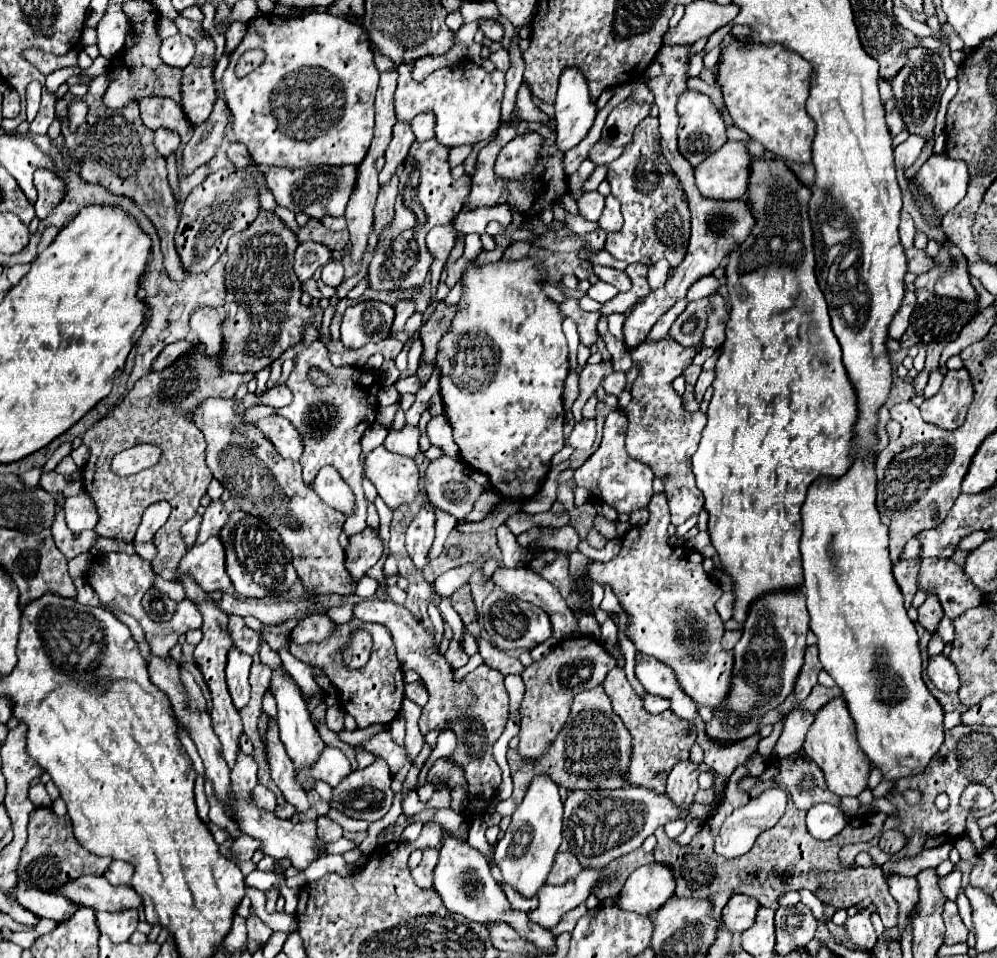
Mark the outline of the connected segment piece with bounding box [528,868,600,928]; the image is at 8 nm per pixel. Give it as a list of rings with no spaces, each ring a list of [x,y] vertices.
[[[584,868],[574,880],[564,886],[542,886],[538,892],[538,908],[528,912],[528,918],[544,928],[554,928],[566,912],[584,902],[594,886],[600,884],[600,870]]]

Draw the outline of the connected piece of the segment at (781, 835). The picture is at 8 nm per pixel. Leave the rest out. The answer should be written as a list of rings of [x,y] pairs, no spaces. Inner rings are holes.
[[[738,766],[736,772],[730,776],[728,786],[726,786],[726,800],[718,806],[716,814],[710,816],[702,830],[692,838],[692,842],[688,846],[680,846],[676,840],[668,838],[664,828],[660,826],[660,830],[654,832],[658,844],[654,848],[654,858],[656,862],[664,862],[670,864],[676,876],[676,894],[680,896],[708,896],[714,900],[714,908],[716,908],[716,918],[720,918],[722,908],[726,906],[728,898],[734,894],[748,894],[752,898],[756,898],[760,902],[760,906],[768,906],[768,908],[778,908],[778,896],[782,892],[788,890],[798,890],[798,888],[806,888],[812,890],[822,902],[832,904],[836,910],[838,908],[850,908],[858,902],[870,900],[870,904],[876,906],[882,924],[886,928],[894,928],[896,926],[896,916],[898,916],[898,904],[896,900],[890,896],[888,892],[888,882],[886,876],[880,868],[860,868],[860,866],[850,866],[844,868],[840,864],[838,852],[842,846],[852,844],[852,842],[868,842],[872,840],[884,826],[886,814],[878,812],[878,814],[864,814],[864,816],[856,816],[850,818],[844,832],[840,832],[838,836],[830,838],[830,840],[816,840],[808,834],[806,828],[806,812],[798,810],[792,802],[788,802],[784,816],[780,818],[780,822],[768,830],[764,830],[752,850],[746,856],[740,858],[720,858],[714,852],[714,840],[716,834],[722,826],[722,822],[726,820],[726,816],[738,808],[748,804],[756,794],[760,794],[762,788],[754,788],[750,794],[742,794],[736,788],[736,782],[746,776],[748,770],[746,766]],[[752,874],[758,874],[758,880],[752,882]]]

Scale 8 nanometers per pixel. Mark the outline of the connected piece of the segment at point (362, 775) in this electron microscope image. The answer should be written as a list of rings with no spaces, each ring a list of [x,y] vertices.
[[[374,754],[374,762],[364,768],[364,770],[354,770],[352,774],[348,774],[348,778],[344,778],[344,782],[340,782],[340,786],[332,788],[332,802],[330,806],[344,812],[350,818],[362,818],[368,822],[376,822],[380,820],[392,806],[392,790],[390,790],[390,768],[384,762],[384,758],[378,758]]]

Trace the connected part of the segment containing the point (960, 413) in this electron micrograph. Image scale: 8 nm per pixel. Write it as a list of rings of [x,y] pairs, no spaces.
[[[948,370],[940,390],[922,402],[922,416],[926,422],[932,422],[940,428],[958,428],[964,422],[972,394],[974,390],[968,370]]]

